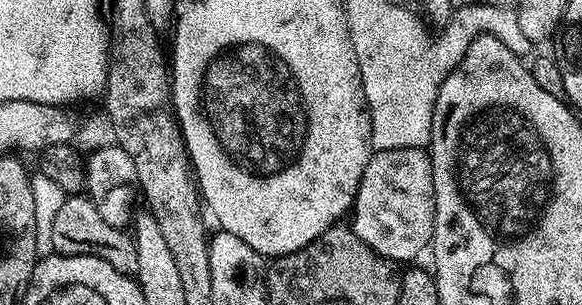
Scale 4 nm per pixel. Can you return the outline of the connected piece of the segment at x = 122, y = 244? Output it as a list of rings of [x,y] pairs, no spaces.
[[[84,194],[70,195],[65,198],[59,211],[55,213],[51,238],[56,254],[99,257],[99,261],[107,261],[111,269],[119,269],[119,273],[124,275],[136,276],[139,269],[139,253],[135,249],[132,234],[115,225],[107,225],[99,209],[95,209],[92,199]]]

